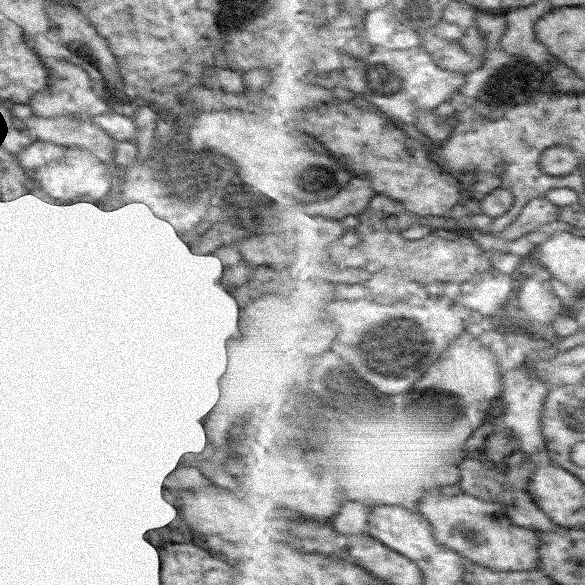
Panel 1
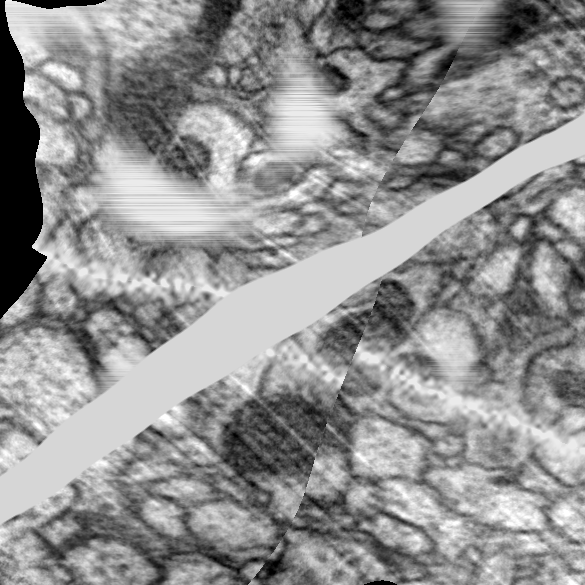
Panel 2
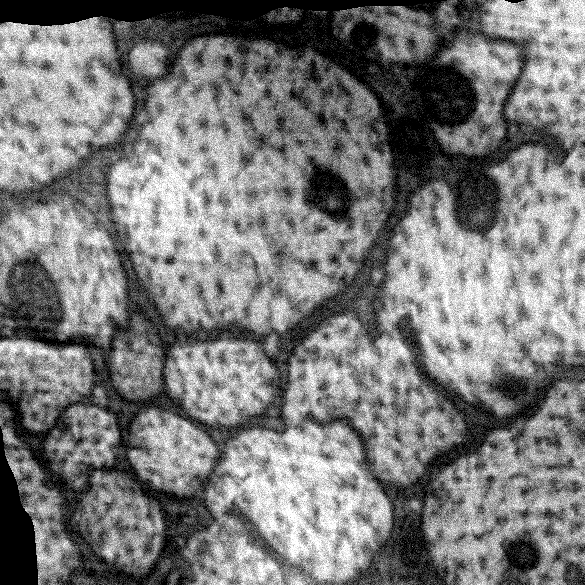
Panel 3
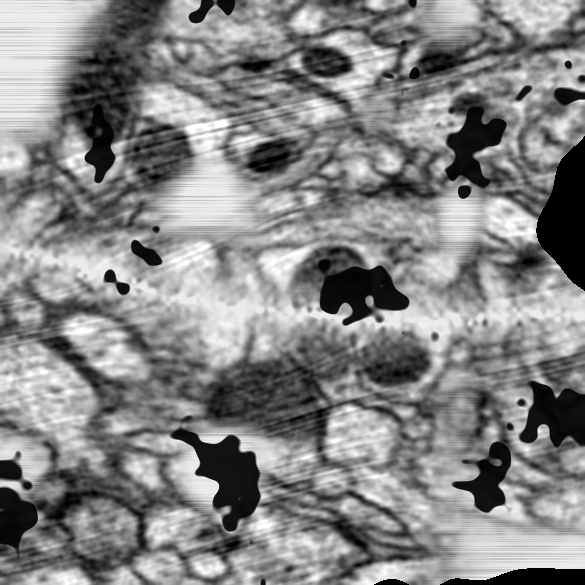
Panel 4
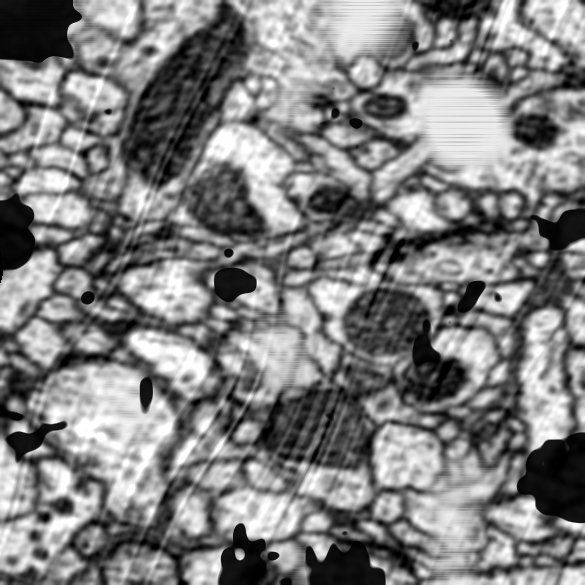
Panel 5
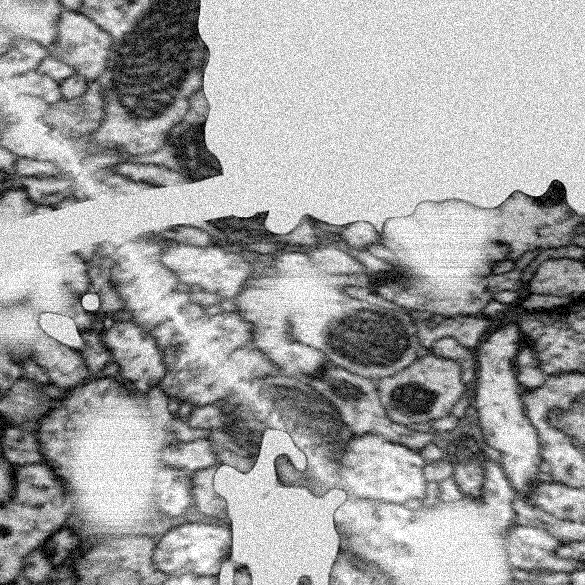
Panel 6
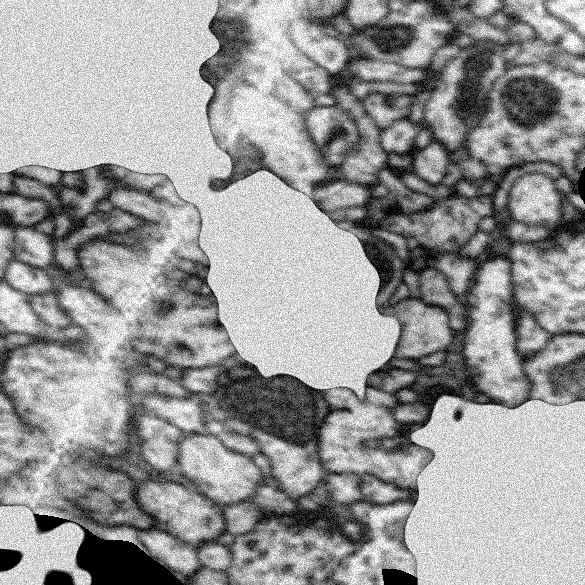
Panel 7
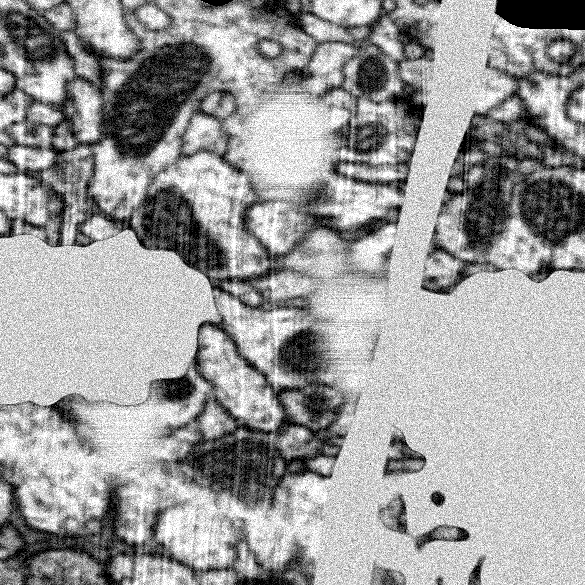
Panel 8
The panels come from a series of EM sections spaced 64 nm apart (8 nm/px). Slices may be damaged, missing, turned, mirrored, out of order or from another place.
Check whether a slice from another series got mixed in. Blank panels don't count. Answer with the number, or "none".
3

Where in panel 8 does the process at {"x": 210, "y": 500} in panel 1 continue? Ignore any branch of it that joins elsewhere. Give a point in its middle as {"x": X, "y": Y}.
{"x": 197, "y": 540}

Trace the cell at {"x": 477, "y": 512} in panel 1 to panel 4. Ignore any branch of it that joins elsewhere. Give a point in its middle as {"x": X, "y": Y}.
{"x": 444, "y": 478}

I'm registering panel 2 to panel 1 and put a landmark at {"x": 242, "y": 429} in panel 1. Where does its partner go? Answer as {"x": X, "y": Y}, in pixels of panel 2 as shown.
{"x": 235, "y": 427}

